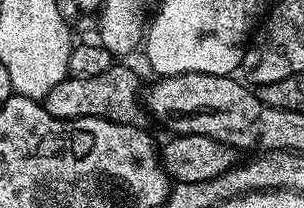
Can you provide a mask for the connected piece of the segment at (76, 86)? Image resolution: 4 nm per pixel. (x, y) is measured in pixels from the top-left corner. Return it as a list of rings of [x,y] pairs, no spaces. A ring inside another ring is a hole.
[[[114,63],[100,75],[90,75],[88,79],[66,76],[57,86],[51,87],[42,100],[43,107],[63,121],[73,121],[79,117],[101,117],[107,121],[117,121],[123,125],[140,125],[146,117],[142,104],[142,85],[128,63]]]

